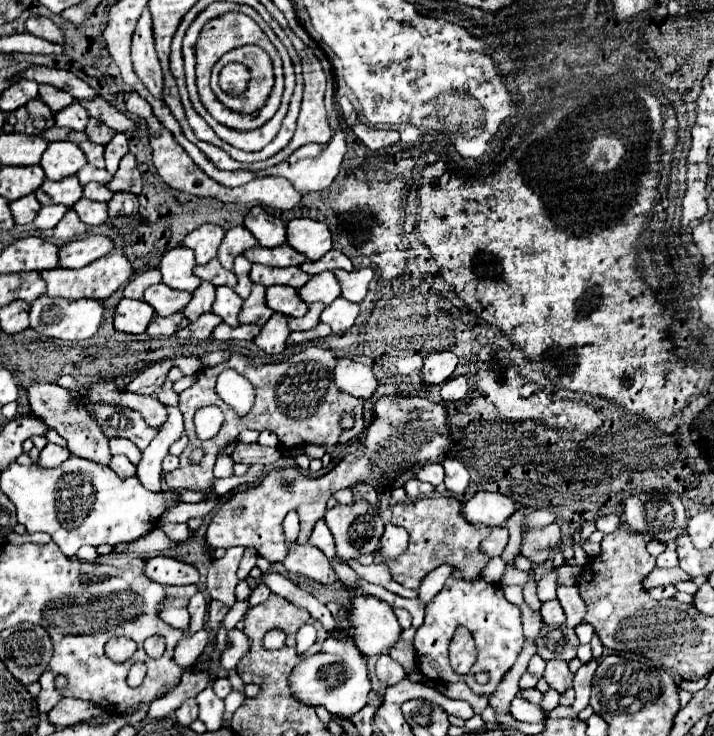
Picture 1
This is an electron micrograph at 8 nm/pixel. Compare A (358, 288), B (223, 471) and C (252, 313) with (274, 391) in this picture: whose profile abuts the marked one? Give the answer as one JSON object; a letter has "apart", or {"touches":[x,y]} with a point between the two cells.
{"A":"apart","B":{"touches":[213,467]},"C":"apart"}

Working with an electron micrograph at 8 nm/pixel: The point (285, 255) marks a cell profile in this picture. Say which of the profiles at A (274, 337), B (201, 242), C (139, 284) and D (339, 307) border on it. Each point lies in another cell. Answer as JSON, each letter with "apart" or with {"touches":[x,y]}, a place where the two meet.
{"A":"apart","B":"apart","C":"apart","D":"apart"}

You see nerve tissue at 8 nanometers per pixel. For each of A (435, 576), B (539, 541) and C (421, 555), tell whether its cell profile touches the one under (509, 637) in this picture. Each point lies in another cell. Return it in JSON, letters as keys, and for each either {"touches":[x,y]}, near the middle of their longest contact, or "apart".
{"A":{"touches":[438,591]},"B":"apart","C":{"touches":[470,581]}}

